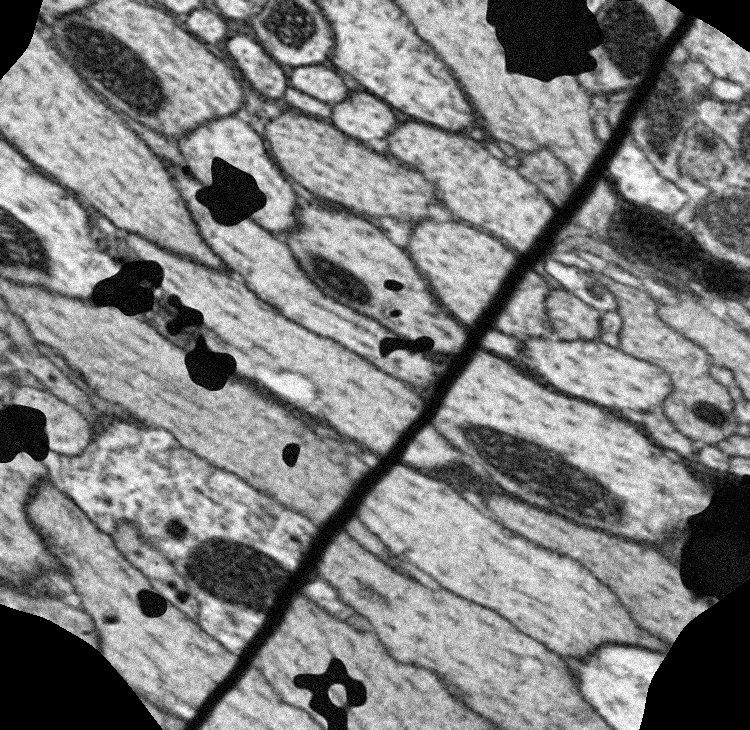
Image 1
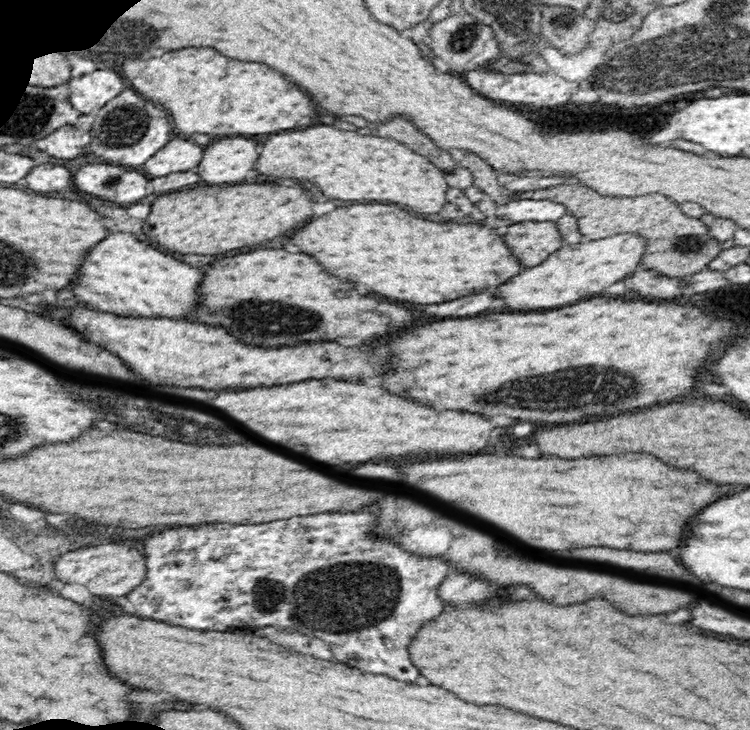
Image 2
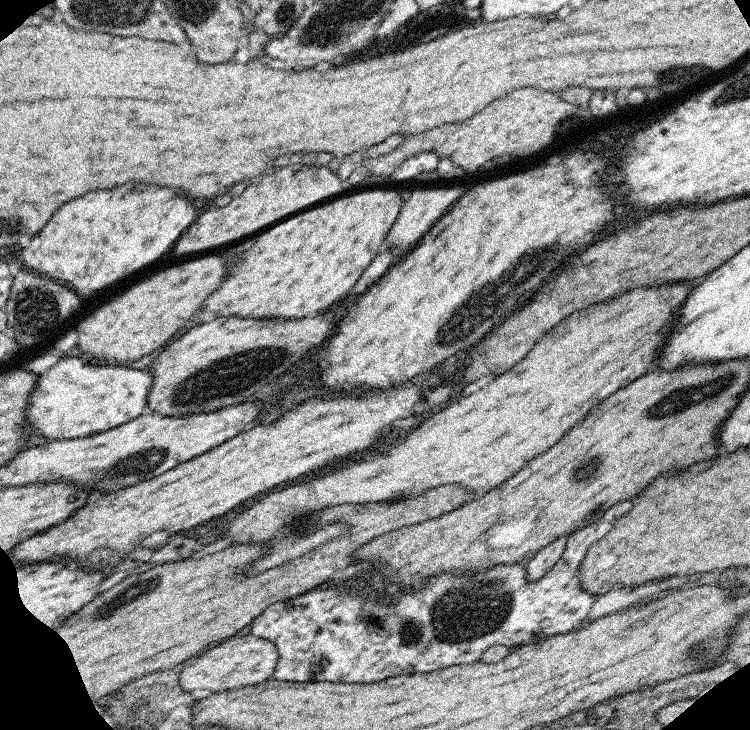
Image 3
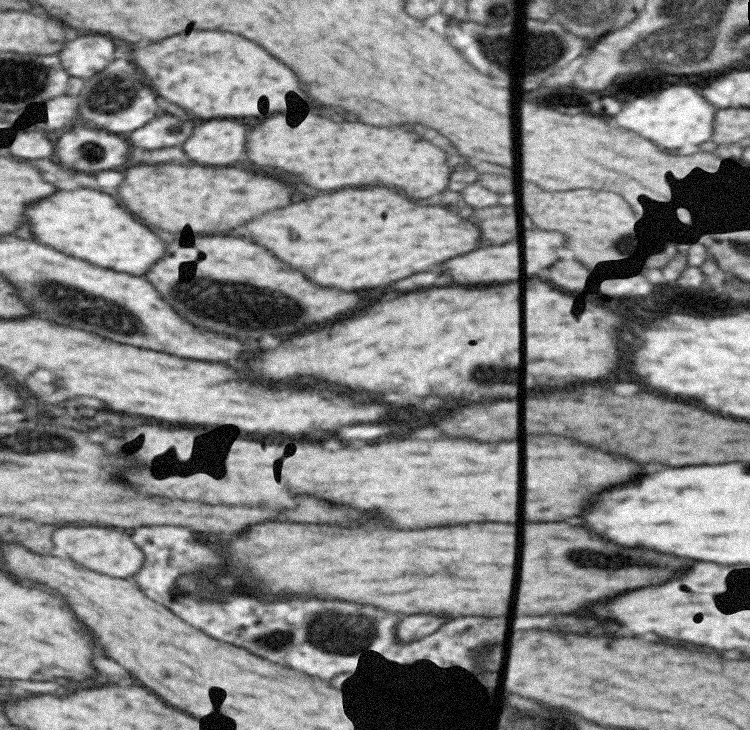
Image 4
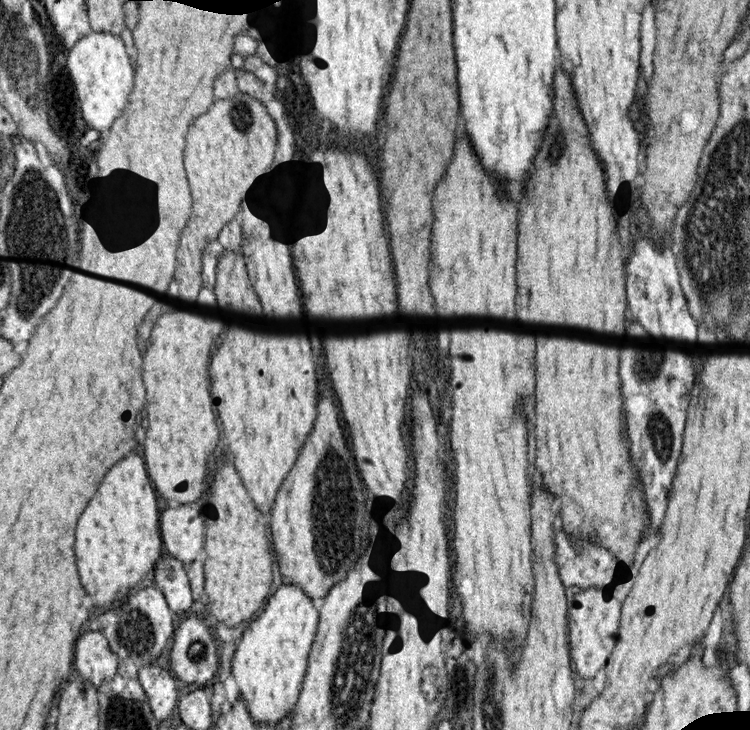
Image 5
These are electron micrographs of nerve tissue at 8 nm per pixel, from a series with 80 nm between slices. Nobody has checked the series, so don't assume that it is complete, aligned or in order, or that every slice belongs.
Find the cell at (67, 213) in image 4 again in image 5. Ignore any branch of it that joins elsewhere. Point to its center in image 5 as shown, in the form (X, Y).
(269, 664)

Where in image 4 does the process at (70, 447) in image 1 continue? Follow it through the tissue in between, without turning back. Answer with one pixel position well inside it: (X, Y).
(106, 551)

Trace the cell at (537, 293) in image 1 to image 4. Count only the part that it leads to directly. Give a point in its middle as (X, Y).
(360, 236)

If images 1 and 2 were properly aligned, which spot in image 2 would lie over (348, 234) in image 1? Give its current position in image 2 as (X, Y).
(272, 270)

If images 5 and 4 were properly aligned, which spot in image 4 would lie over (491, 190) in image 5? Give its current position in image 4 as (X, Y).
(550, 498)

